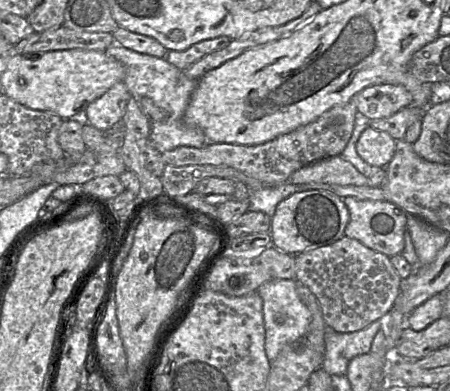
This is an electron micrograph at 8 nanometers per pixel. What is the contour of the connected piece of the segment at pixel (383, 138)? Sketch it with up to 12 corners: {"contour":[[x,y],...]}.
{"contour":[[368,126],[356,152],[370,166],[385,168],[395,140]]}

